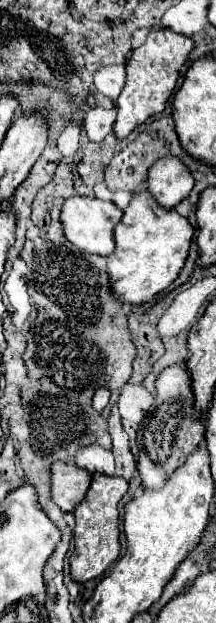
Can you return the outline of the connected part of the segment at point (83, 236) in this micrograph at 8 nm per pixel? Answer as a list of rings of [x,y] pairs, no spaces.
[[[77,195],[77,197],[69,197],[63,203],[61,229],[63,229],[63,235],[67,237],[67,241],[71,245],[75,245],[77,249],[93,253],[93,255],[107,257],[115,249],[113,229],[121,221],[121,215],[123,215],[123,211],[111,201],[101,201],[97,197],[79,197]]]

